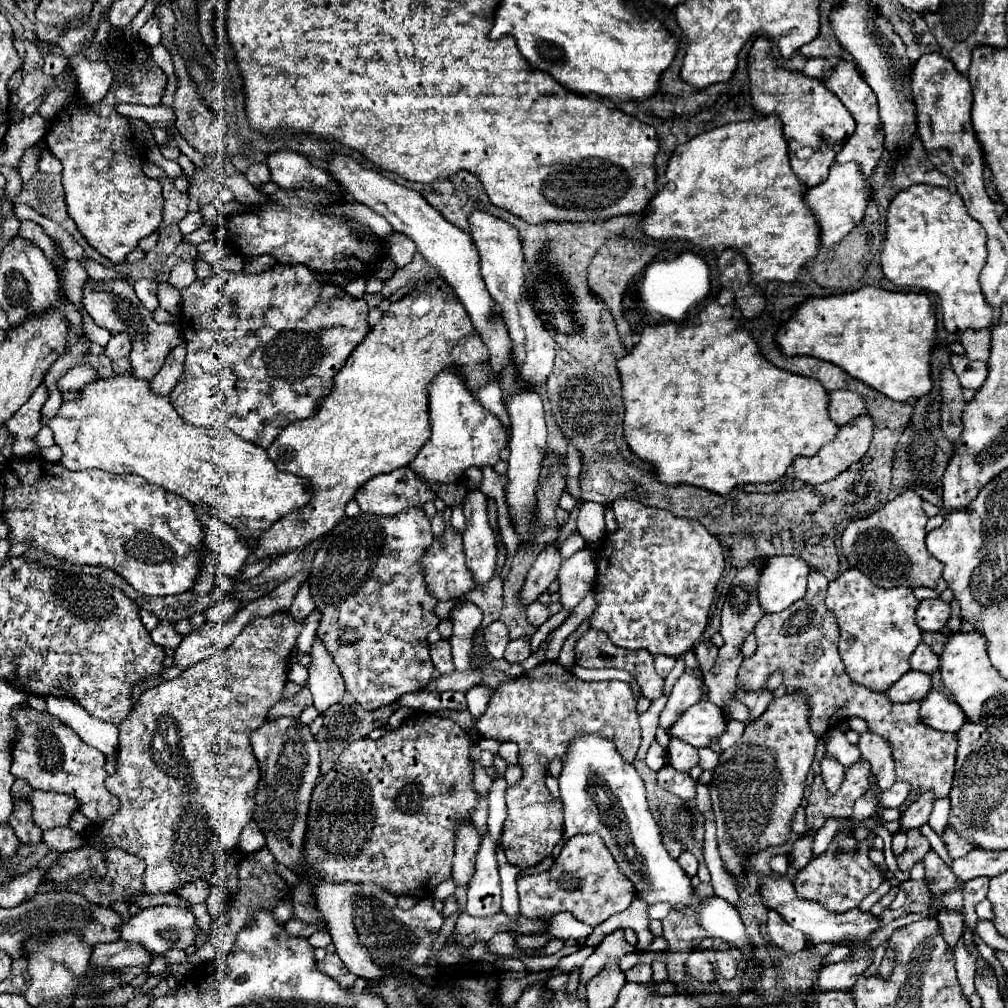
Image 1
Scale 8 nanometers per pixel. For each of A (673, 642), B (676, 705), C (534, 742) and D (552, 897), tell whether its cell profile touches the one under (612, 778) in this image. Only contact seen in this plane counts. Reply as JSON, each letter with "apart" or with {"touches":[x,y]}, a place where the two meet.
{"A":"apart","B":"apart","C":{"touches":[603,738]},"D":{"touches":[610,853]}}

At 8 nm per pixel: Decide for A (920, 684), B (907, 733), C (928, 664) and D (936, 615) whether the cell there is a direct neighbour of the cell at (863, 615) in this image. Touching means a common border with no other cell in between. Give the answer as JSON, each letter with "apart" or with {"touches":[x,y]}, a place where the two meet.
{"A":{"touches":[897,679]},"B":{"touches":[837,645]},"C":{"touches":[911,655]},"D":{"touches":[915,619]}}

